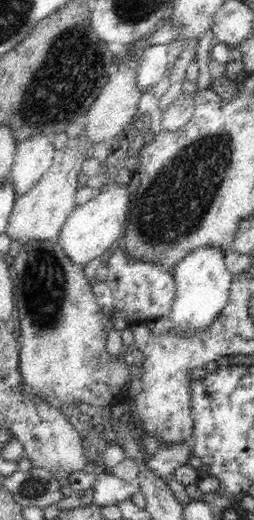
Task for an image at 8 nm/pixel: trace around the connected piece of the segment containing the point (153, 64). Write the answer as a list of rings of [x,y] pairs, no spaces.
[[[166,44],[148,47],[138,65],[137,87],[142,92],[152,94],[152,89],[165,78],[168,65],[168,49]]]

